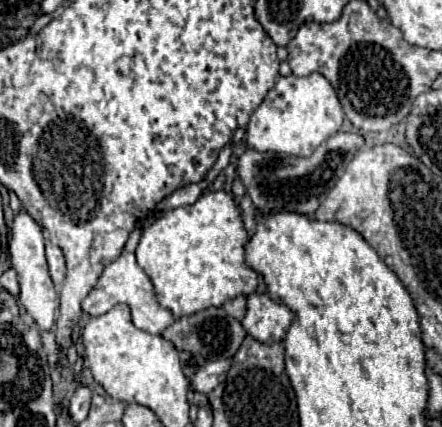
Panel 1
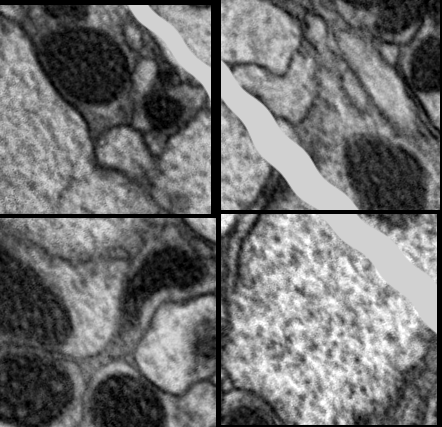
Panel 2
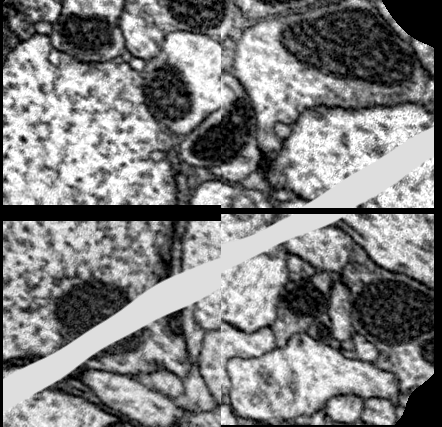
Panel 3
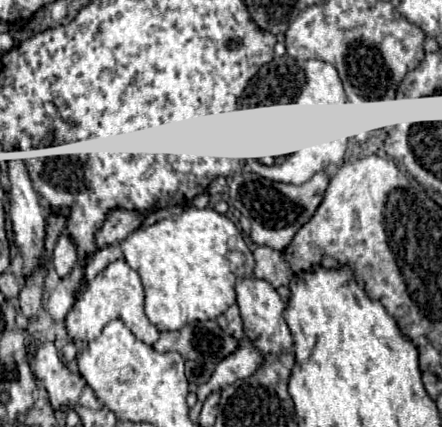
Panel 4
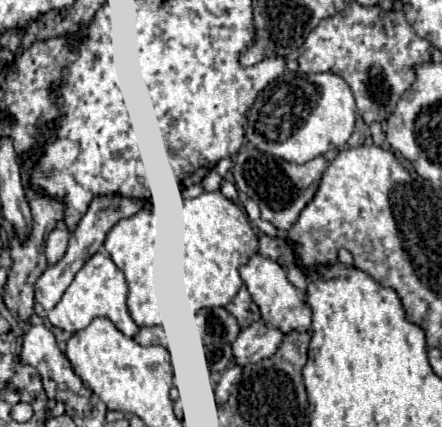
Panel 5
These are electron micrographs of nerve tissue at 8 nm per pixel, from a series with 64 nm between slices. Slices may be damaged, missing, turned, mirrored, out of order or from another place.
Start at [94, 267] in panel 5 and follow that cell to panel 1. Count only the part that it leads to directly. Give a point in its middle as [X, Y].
[124, 283]

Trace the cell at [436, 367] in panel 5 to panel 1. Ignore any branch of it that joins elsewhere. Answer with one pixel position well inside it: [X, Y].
[435, 361]

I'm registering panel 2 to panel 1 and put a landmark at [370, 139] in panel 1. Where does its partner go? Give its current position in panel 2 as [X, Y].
[104, 357]

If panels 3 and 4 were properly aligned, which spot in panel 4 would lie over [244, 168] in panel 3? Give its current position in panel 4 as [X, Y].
[267, 240]

